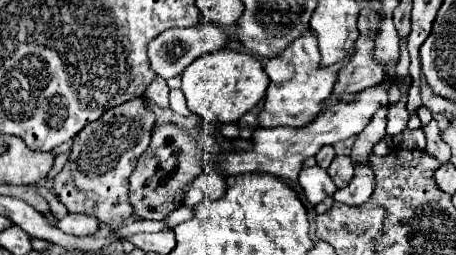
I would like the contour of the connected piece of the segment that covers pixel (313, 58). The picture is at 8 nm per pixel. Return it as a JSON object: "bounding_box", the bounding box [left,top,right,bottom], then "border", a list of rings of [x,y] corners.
{"bounding_box":[257,29,349,127],"border":[[[311,29],[303,31],[287,49],[283,49],[283,53],[279,53],[277,57],[265,63],[265,71],[271,83],[269,83],[267,101],[265,101],[265,107],[261,111],[257,125],[261,127],[277,127],[277,125],[303,127],[307,125],[321,111],[321,101],[333,93],[337,73],[341,65],[347,65],[347,61],[349,59],[329,65],[329,67],[321,67],[315,31]]]}

